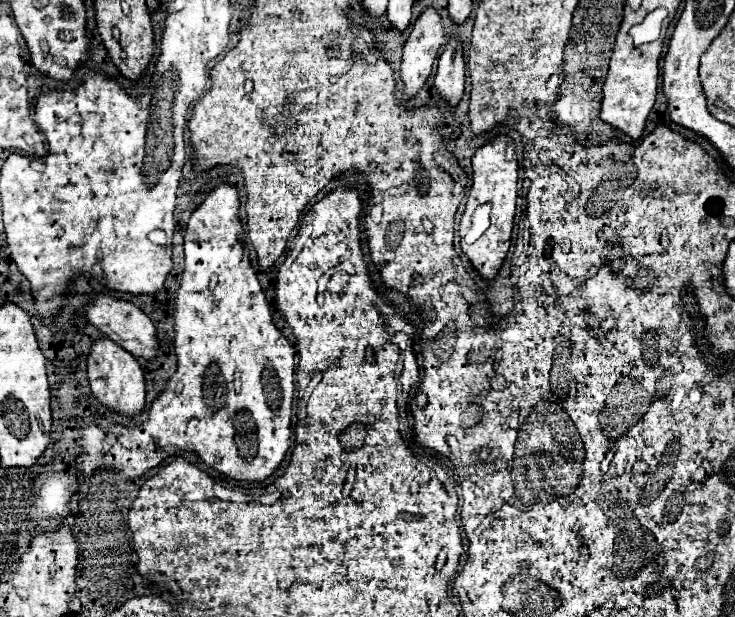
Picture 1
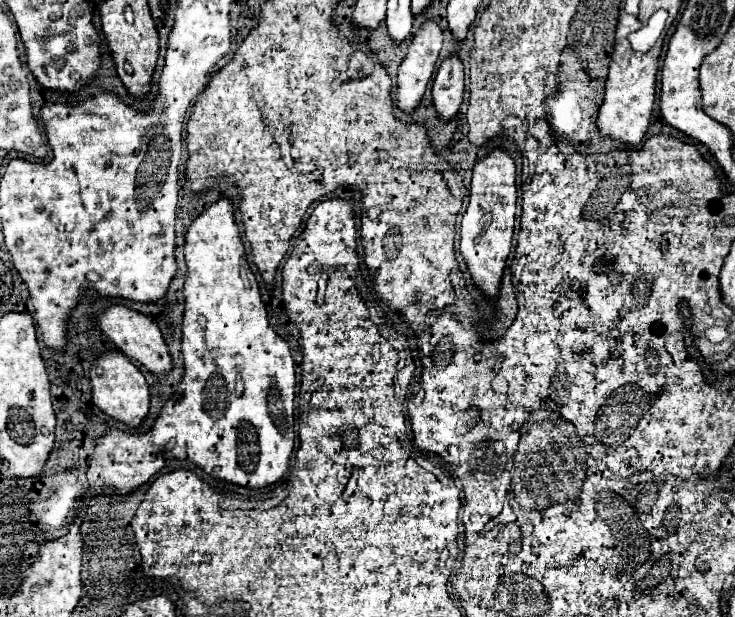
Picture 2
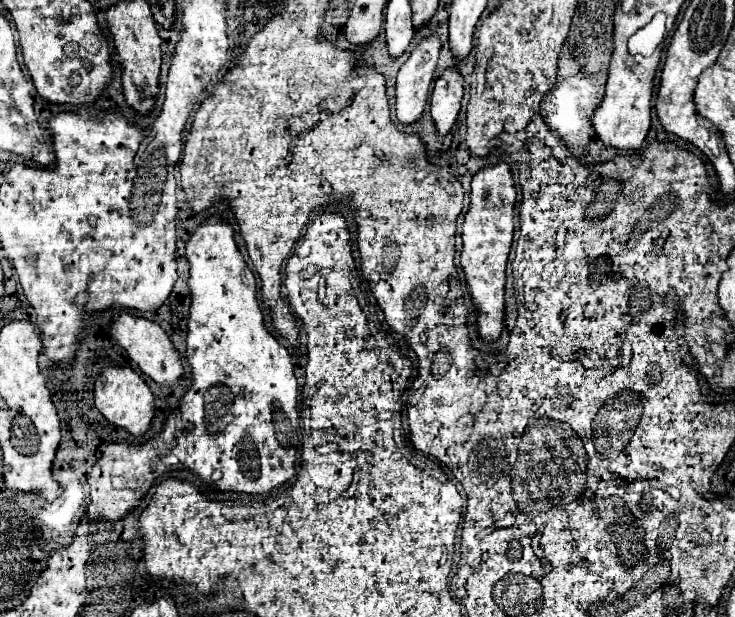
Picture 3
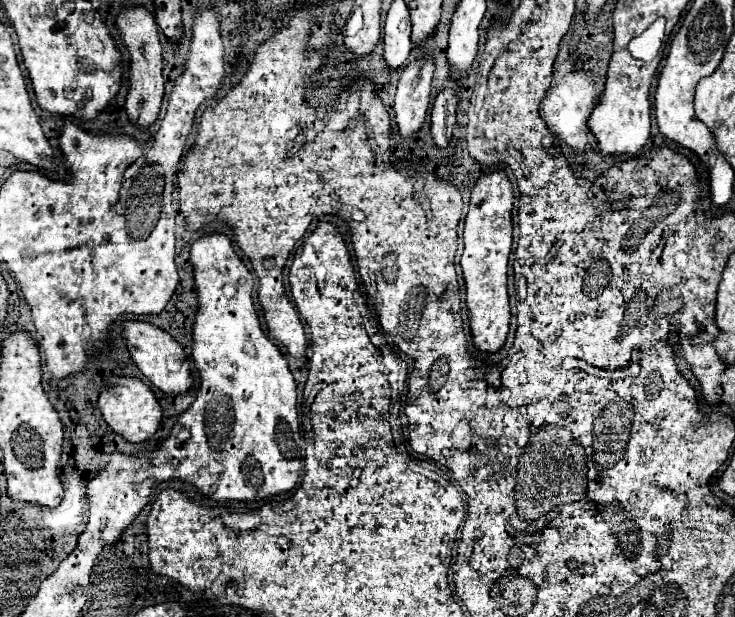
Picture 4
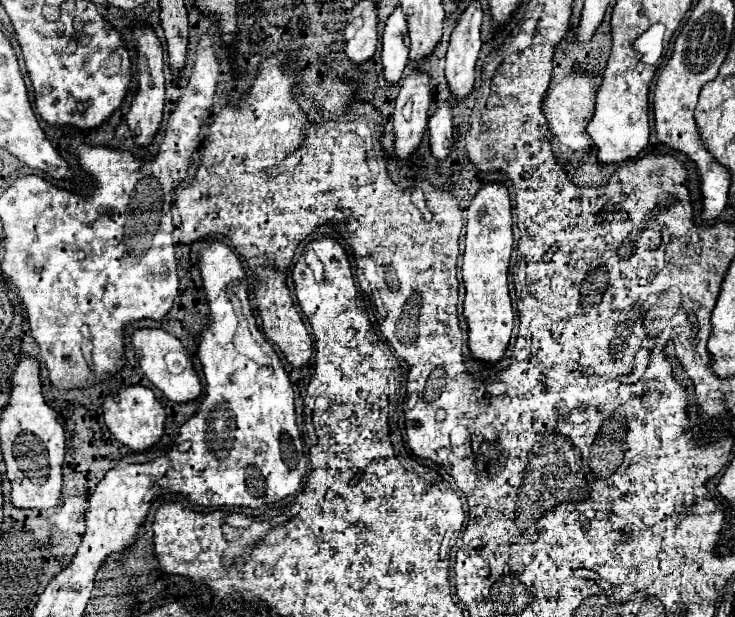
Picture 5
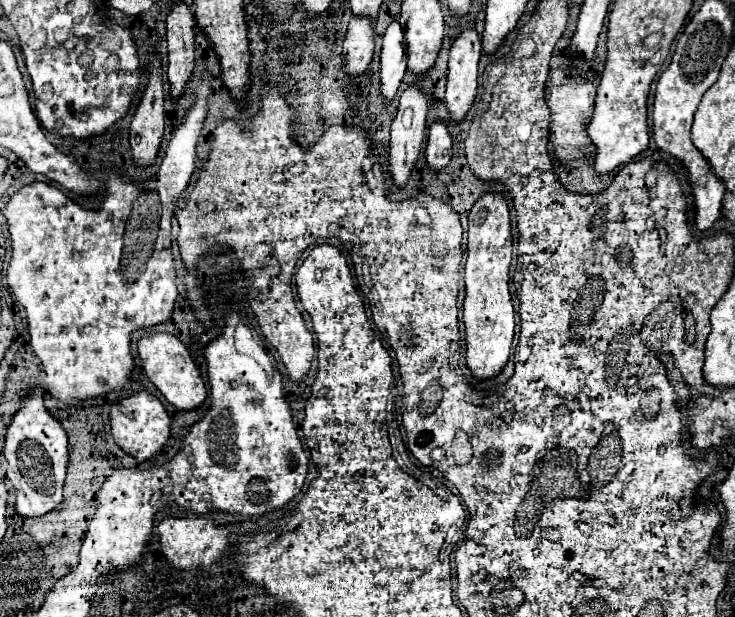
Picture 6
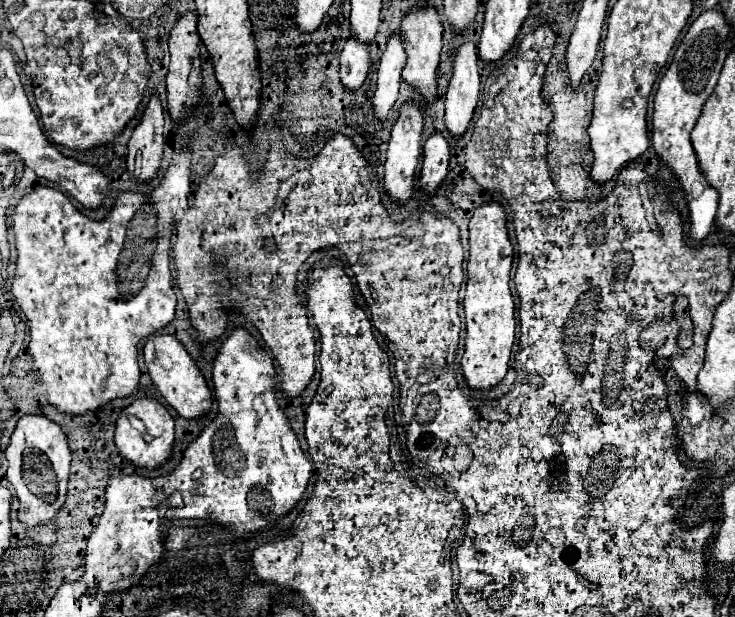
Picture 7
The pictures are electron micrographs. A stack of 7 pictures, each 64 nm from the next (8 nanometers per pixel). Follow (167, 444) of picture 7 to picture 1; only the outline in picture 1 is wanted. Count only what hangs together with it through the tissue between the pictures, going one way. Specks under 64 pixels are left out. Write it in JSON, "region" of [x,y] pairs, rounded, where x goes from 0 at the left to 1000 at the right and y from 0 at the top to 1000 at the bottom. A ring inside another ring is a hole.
{"region":[[[136,548],[131,558],[125,558],[120,577],[120,616],[128,645],[158,671],[180,677],[199,658],[199,619],[188,583],[177,571],[169,571],[150,548]]]}

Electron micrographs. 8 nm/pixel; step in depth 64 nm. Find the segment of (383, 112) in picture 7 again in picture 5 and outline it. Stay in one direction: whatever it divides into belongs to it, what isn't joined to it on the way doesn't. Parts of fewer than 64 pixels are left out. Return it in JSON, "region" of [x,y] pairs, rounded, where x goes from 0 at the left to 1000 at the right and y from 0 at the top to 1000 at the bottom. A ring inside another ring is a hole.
{"region":[[[539,13],[525,36],[520,58],[520,113],[531,139],[541,136],[555,100],[555,42],[547,13]]]}

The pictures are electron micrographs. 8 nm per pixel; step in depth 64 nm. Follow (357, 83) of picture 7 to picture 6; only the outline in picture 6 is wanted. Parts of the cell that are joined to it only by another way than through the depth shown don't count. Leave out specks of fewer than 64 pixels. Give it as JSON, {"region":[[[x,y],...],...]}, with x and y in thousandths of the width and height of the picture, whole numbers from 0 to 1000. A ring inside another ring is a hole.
{"region":[[[484,26],[476,32],[473,55],[468,62],[468,81],[465,81],[465,100],[471,123],[482,126],[495,120],[501,104],[509,91],[509,39],[501,39],[501,32],[484,32]]]}

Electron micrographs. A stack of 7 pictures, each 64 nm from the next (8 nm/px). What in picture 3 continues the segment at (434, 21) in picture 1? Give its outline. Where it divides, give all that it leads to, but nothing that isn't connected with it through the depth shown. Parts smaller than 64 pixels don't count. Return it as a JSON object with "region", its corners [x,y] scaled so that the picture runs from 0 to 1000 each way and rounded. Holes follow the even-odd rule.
{"region":[[[593,55],[574,65],[547,104],[539,126],[539,191],[555,204],[571,194],[601,71]]]}

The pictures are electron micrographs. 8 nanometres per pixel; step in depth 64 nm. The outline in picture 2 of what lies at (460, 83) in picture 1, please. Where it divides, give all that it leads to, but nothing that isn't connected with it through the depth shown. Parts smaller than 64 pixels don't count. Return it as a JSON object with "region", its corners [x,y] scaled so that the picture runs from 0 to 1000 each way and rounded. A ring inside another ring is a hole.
{"region":[[[610,91],[601,100],[588,139],[588,169],[599,194],[610,198],[620,188],[629,169],[629,149],[631,149],[629,100],[623,97],[623,91]]]}

